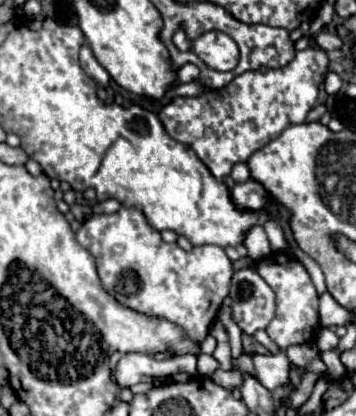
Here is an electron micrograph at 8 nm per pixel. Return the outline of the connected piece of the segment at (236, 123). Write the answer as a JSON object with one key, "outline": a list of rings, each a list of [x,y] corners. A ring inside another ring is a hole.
{"outline":[[[307,47],[285,67],[269,69],[265,73],[245,71],[219,91],[205,91],[197,97],[175,97],[161,109],[158,117],[175,141],[189,145],[209,171],[221,179],[231,173],[235,163],[245,163],[287,125],[303,123],[307,119],[307,113],[317,101],[327,63],[329,59],[323,49]]]}

